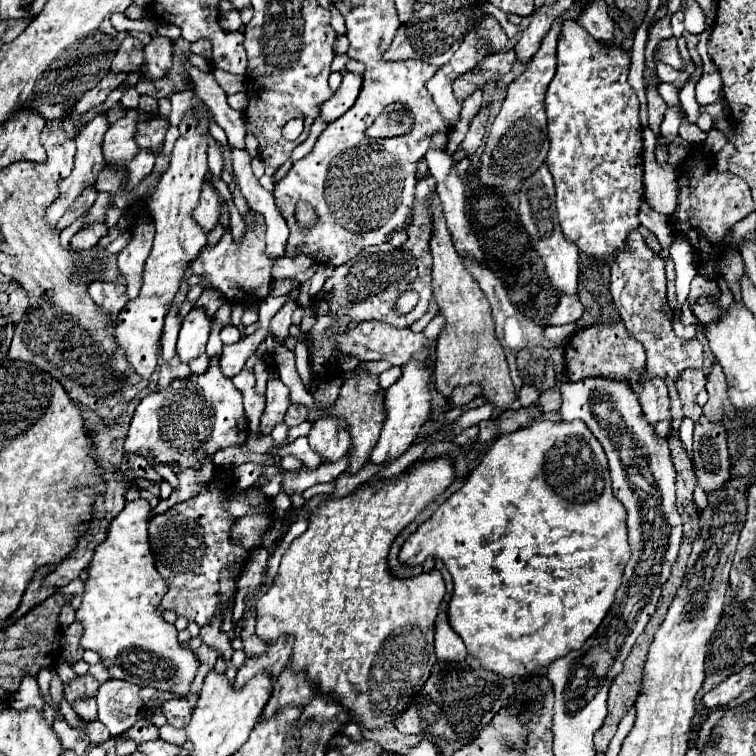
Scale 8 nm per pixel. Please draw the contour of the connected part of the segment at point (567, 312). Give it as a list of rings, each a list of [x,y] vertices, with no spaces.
[[[561,296],[561,302],[557,304],[557,308],[549,314],[549,322],[553,326],[557,324],[569,324],[569,322],[577,322],[585,312],[585,306],[581,304],[581,300],[577,296]]]

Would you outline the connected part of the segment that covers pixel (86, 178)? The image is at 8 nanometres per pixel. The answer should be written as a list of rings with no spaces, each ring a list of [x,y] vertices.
[[[99,114],[97,118],[91,120],[91,124],[83,126],[79,134],[75,136],[77,142],[77,154],[75,154],[75,168],[69,178],[59,182],[59,192],[61,198],[55,200],[47,208],[47,220],[55,224],[63,212],[69,208],[69,204],[81,194],[81,190],[89,184],[93,184],[99,176],[99,172],[107,166],[103,154],[101,154],[101,144],[103,144],[103,134],[107,132],[109,124],[105,114]]]

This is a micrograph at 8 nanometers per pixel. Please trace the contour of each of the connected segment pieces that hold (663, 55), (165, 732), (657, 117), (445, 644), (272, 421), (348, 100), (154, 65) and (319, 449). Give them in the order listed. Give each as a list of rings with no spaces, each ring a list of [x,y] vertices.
[[[669,38],[669,40],[659,42],[659,52],[655,56],[655,62],[665,62],[677,70],[685,70],[679,48],[677,48],[677,38]]]
[[[169,724],[159,729],[160,738],[166,742],[181,746],[186,741],[186,734],[182,728],[175,728]]]
[[[651,84],[647,88],[647,114],[649,114],[647,122],[649,122],[649,128],[653,130],[655,136],[659,134],[659,126],[661,126],[665,110],[667,110],[667,104],[661,98],[661,94],[657,92],[657,84]]]
[[[439,608],[439,614],[437,614],[435,652],[437,652],[437,660],[449,660],[449,662],[459,662],[459,660],[465,660],[467,656],[461,636],[449,626],[445,608]]]
[[[273,370],[267,380],[267,406],[261,416],[261,428],[269,434],[275,424],[283,422],[283,416],[289,406],[289,388],[281,382],[279,372]]]
[[[347,72],[343,76],[341,88],[321,106],[321,116],[325,122],[333,122],[333,120],[341,118],[355,104],[357,96],[359,96],[359,88],[363,84],[361,78],[363,78],[361,74],[355,76],[353,72]]]
[[[155,36],[147,46],[145,46],[145,64],[141,68],[141,74],[147,76],[149,80],[163,78],[173,64],[173,44],[169,38]]]
[[[331,414],[321,416],[307,438],[311,448],[323,458],[323,462],[337,462],[347,454],[349,448],[347,428],[343,428],[343,424],[339,424],[339,418]]]

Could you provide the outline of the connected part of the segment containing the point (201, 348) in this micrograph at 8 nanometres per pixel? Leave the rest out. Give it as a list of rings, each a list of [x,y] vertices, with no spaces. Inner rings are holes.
[[[193,308],[185,316],[177,340],[177,354],[183,362],[189,362],[205,352],[209,330],[211,330],[211,318],[207,316],[205,308]]]

